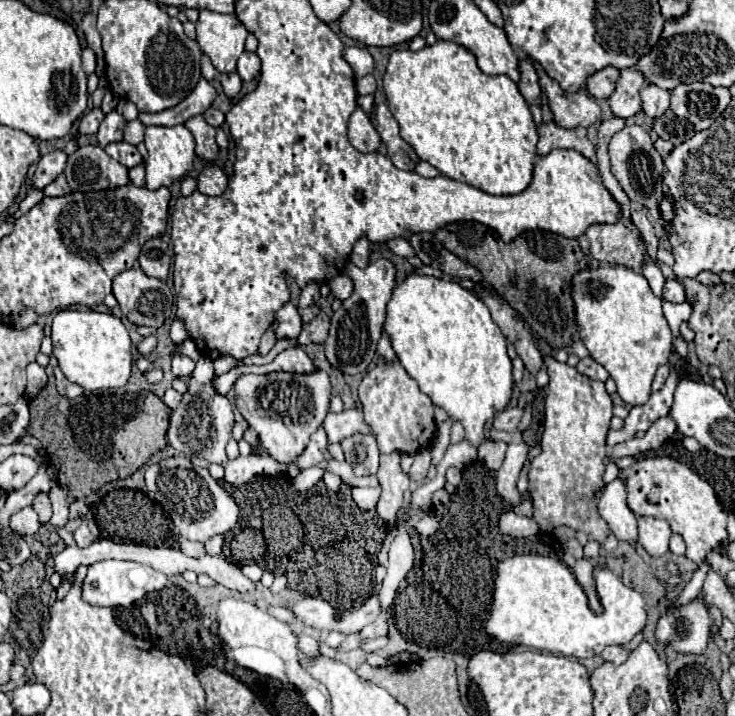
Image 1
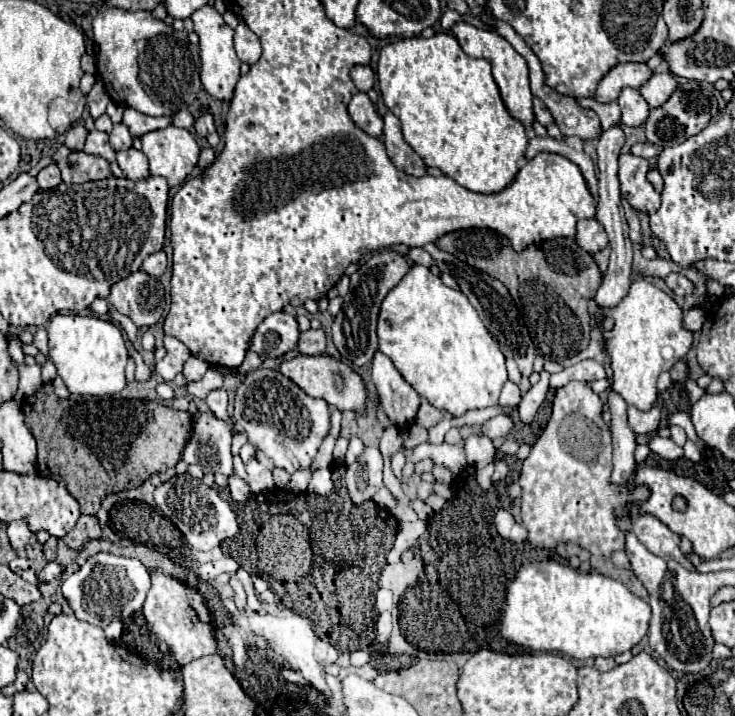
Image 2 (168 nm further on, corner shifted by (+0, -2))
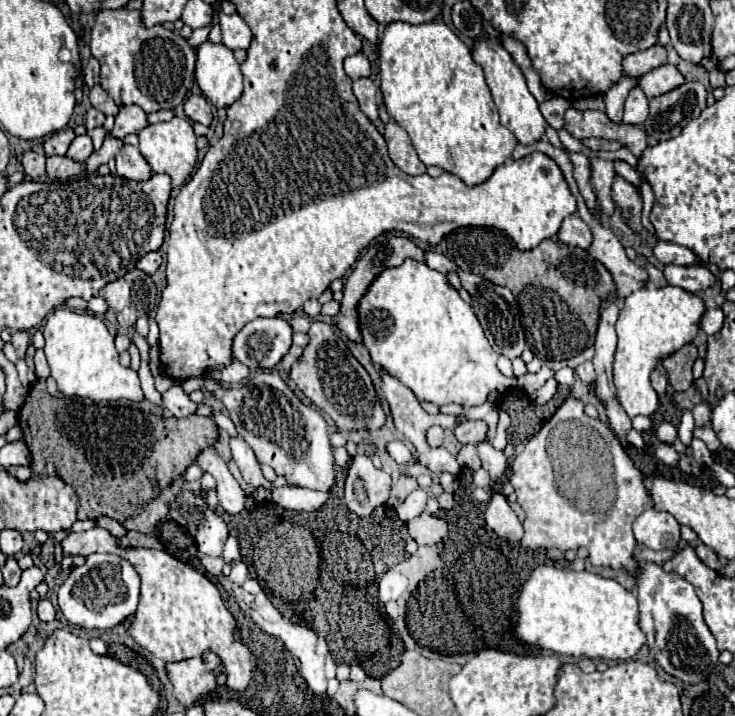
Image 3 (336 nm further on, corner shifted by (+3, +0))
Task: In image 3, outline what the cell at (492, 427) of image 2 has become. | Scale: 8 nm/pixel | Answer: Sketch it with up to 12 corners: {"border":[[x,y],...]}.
{"border":[[465,421],[453,429],[453,437],[465,443],[485,439],[483,421]]}

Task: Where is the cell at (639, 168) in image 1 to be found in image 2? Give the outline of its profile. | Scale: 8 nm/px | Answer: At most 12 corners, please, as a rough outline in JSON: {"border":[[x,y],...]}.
{"border":[[628,153],[618,157],[620,191],[647,214],[660,195],[646,179],[652,163]]}

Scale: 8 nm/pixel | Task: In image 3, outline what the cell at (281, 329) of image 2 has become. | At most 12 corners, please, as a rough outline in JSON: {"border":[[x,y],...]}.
{"border":[[281,317],[253,319],[233,339],[249,369],[273,369],[291,347]]}

